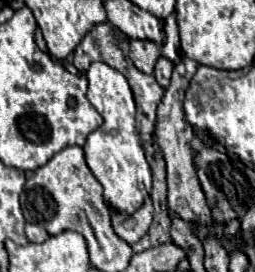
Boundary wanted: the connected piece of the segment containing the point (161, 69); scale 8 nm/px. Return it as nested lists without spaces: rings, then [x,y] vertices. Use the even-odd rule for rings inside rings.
[[[161,56],[161,58],[157,60],[157,64],[155,64],[155,72],[153,72],[153,76],[155,76],[155,80],[159,82],[161,88],[167,88],[167,86],[169,86],[171,72],[173,72],[173,62],[167,60],[165,56]]]

